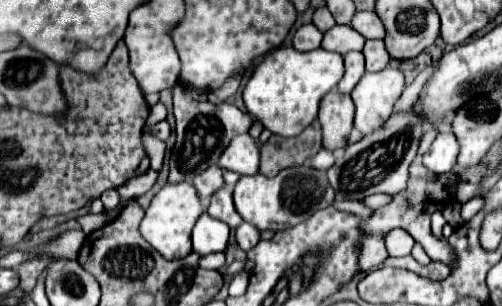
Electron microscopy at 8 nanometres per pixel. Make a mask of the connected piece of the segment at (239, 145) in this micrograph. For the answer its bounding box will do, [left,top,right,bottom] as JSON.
[219,133,259,175]

